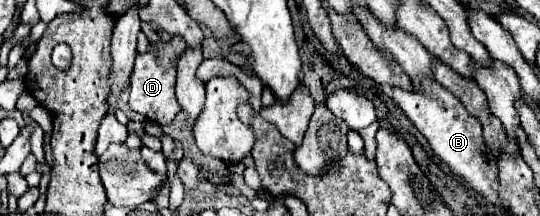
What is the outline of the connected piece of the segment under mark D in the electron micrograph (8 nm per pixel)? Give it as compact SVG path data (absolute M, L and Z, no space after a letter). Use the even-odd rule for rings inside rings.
M172 37L170 43L160 43L160 45L150 45L146 53L138 53L136 55L136 63L134 63L134 71L130 77L130 109L136 113L146 115L150 121L164 125L170 125L176 117L176 113L180 113L180 105L176 107L176 95L174 95L174 81L176 81L176 63L180 59L180 55L184 53L186 43L182 41L182 37Z

